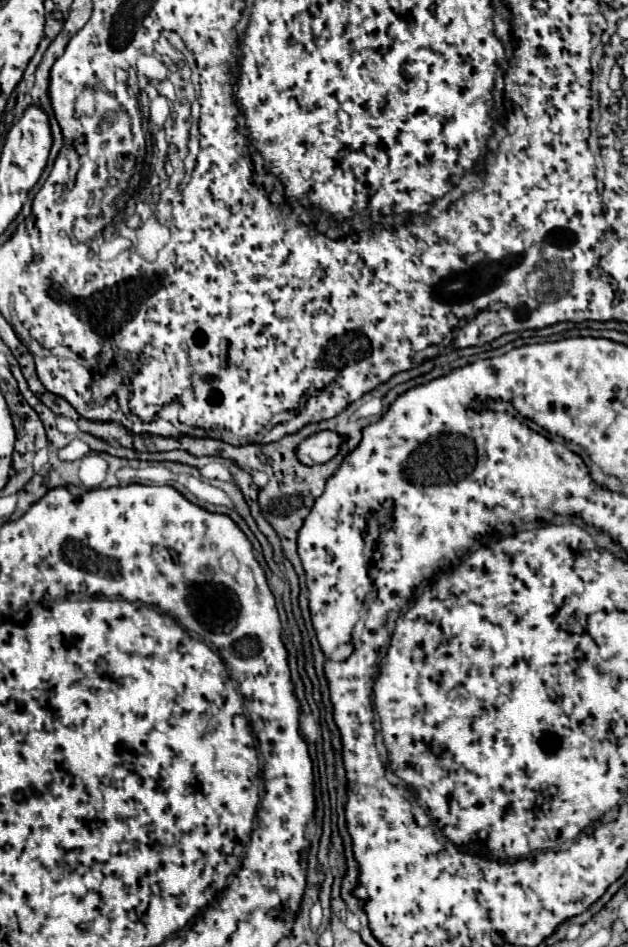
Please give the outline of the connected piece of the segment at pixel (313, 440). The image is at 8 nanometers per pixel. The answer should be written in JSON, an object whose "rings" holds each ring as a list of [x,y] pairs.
{"rings":[[[321,431],[321,433],[301,441],[301,445],[297,447],[297,459],[303,465],[327,463],[337,453],[341,443],[343,443],[343,437],[339,437],[337,433]]]}

